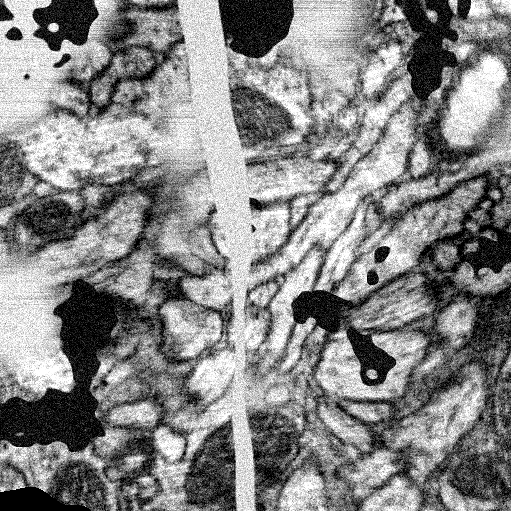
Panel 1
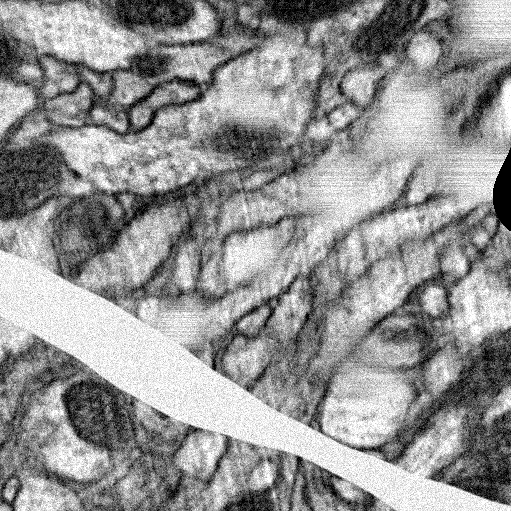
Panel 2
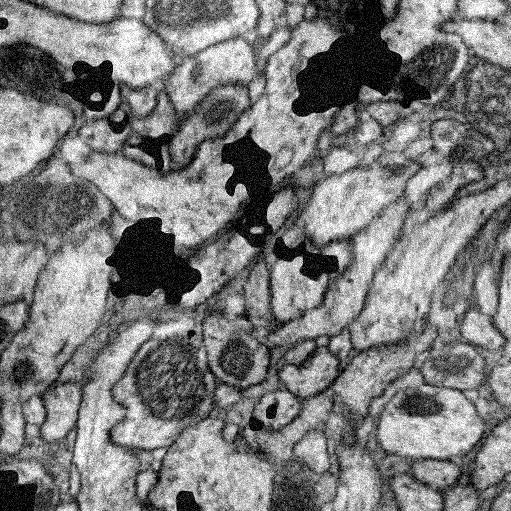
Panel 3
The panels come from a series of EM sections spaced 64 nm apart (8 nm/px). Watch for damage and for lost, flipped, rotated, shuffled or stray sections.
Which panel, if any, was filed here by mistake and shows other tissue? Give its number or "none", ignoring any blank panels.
none

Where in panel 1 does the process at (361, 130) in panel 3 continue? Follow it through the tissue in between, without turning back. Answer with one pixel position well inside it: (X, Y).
(336, 100)

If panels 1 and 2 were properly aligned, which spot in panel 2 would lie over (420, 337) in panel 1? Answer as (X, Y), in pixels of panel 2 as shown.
(403, 387)

